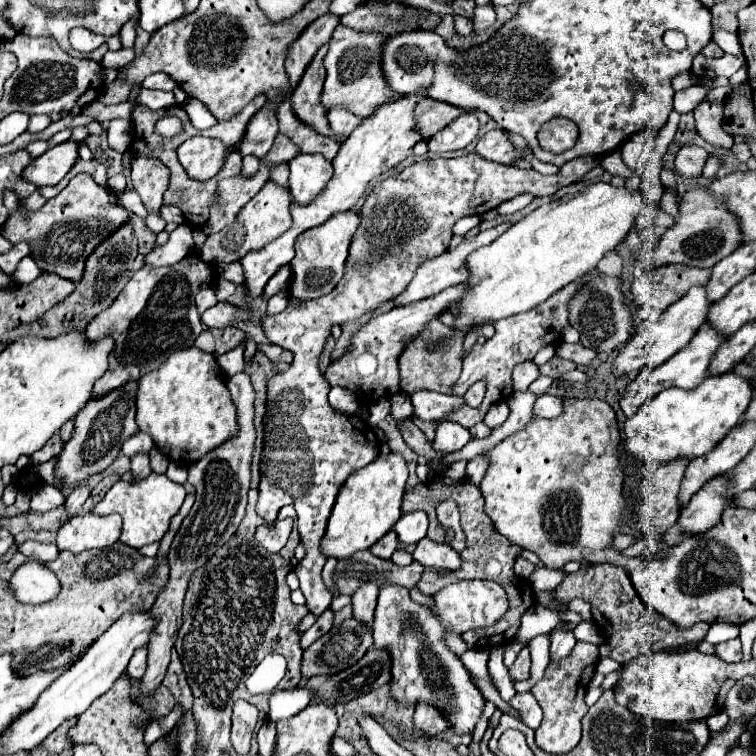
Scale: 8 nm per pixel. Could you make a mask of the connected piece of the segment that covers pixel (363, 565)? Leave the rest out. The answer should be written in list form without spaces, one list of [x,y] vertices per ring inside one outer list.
[[[370,550],[358,552],[354,558],[338,560],[334,570],[334,584],[338,594],[352,594],[362,582],[376,580],[378,586],[382,584],[400,584],[406,588],[416,586],[424,572],[424,566],[418,562],[412,562],[406,568],[396,566],[390,560],[376,558]]]

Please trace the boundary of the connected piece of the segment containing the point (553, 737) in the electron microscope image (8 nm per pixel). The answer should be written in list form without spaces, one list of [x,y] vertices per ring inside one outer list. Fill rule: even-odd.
[[[578,642],[572,650],[572,654],[560,662],[550,662],[544,670],[544,676],[532,686],[532,694],[536,702],[540,704],[544,718],[538,728],[536,746],[550,754],[564,754],[576,748],[580,740],[580,722],[588,710],[584,696],[586,688],[594,676],[594,666],[598,664],[598,646],[588,642]]]

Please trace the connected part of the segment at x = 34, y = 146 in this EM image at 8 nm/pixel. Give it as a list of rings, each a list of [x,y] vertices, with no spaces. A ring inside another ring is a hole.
[[[34,140],[34,142],[30,142],[24,150],[26,150],[32,158],[38,158],[38,156],[40,156],[40,154],[44,154],[48,148],[50,148],[50,146],[48,146],[48,142],[46,142],[46,140]]]

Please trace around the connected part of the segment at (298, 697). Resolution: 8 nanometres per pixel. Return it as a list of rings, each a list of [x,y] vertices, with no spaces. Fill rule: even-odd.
[[[298,686],[292,692],[286,690],[276,690],[270,694],[268,706],[270,706],[270,720],[278,722],[284,718],[292,718],[296,716],[296,712],[300,712],[302,708],[306,708],[312,702],[312,690]]]

